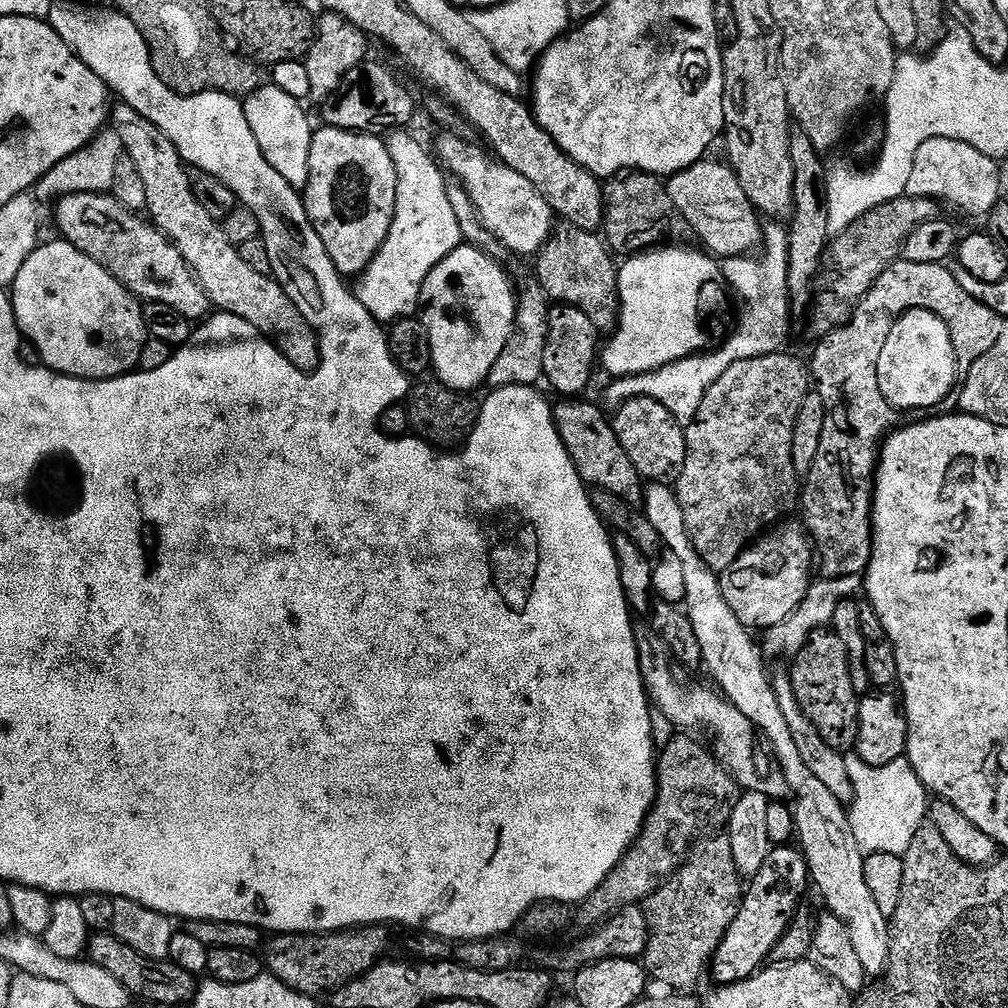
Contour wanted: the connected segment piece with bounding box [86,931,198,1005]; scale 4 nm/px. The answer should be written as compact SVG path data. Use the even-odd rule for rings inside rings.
M111 931L95 933L89 939L86 956L93 964L102 966L102 970L114 974L114 978L118 978L118 982L122 982L122 986L126 986L126 990L130 990L137 1001L152 999L156 1004L188 1005L195 1001L197 977L182 970L182 966L163 960L151 960L138 954L138 950L130 950L130 946L113 936Z

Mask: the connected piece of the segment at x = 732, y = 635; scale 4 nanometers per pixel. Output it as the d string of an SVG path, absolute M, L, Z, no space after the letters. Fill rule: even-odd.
M649 483L643 489L643 500L642 511L648 519L648 528L656 531L661 542L665 544L663 547L673 552L678 562L682 562L683 603L702 648L703 667L708 668L709 674L716 679L715 687L724 699L742 710L742 714L750 718L752 725L768 741L768 747L772 749L777 762L780 763L780 769L786 774L789 793L793 797L800 796L796 804L794 803L796 836L798 847L808 863L811 883L824 895L824 900L828 903L827 911L839 918L850 930L850 943L854 945L854 950L862 961L865 977L883 977L890 958L890 920L882 916L874 896L866 886L863 874L866 856L860 851L858 842L854 842L854 830L848 821L848 808L830 793L824 783L818 782L818 779L810 774L809 767L802 762L793 735L786 726L785 715L782 714L781 706L778 706L770 672L764 669L766 656L761 645L734 614L734 610L726 606L726 598L720 589L719 575L711 572L694 550L690 534L686 530L686 518L682 514L682 506L675 491L667 484Z

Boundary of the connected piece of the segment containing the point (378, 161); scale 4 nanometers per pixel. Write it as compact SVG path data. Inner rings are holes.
M320 126L312 133L312 141L310 142L309 152L309 182L302 189L304 205L306 206L306 214L308 221L314 226L314 230L318 230L318 238L322 238L322 243L326 246L326 251L330 254L330 258L334 262L334 266L340 271L340 275L345 278L359 278L367 270L371 264L371 260L379 253L383 243L387 240L387 235L390 232L392 219L395 217L395 202L396 202L396 178L395 168L387 150L385 141L379 135L369 134L366 132L347 132L341 128L330 128Z

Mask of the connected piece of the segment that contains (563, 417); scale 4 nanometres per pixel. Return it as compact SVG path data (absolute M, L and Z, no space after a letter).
M564 398L555 405L556 429L562 438L562 446L566 446L566 454L570 454L570 462L578 470L585 485L593 489L610 490L610 494L618 494L618 498L632 502L641 495L642 477L630 462L626 450L622 450L622 442L618 442L618 434L614 434L611 419L588 398Z

